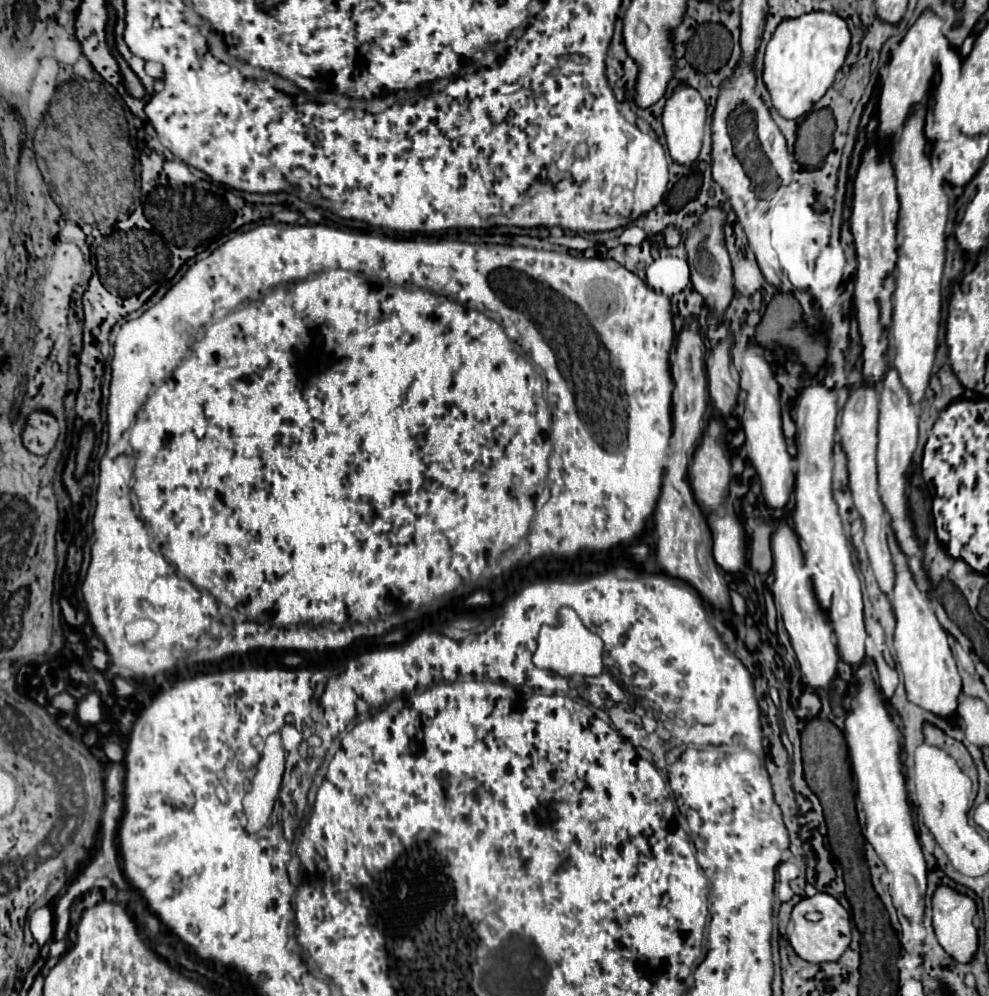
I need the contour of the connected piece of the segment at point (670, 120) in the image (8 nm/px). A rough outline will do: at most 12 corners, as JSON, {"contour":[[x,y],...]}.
{"contour":[[679,85],[663,107],[673,161],[695,165],[707,105],[697,89]]}

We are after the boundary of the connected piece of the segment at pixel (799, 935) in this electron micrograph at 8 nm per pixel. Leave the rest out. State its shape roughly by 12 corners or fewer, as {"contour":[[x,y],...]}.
{"contour":[[827,893],[793,907],[795,953],[837,961],[851,943],[851,915]]}

